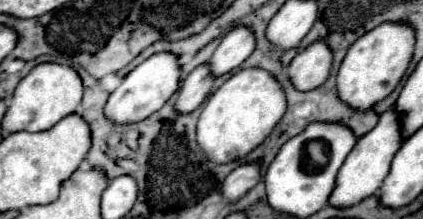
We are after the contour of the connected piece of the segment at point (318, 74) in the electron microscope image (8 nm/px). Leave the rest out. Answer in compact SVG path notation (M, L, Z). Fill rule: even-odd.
M315 41L315 45L301 49L287 69L291 85L297 91L317 89L319 85L323 85L323 81L327 81L331 61L333 53L331 49L327 49L327 45L323 45L323 41Z

